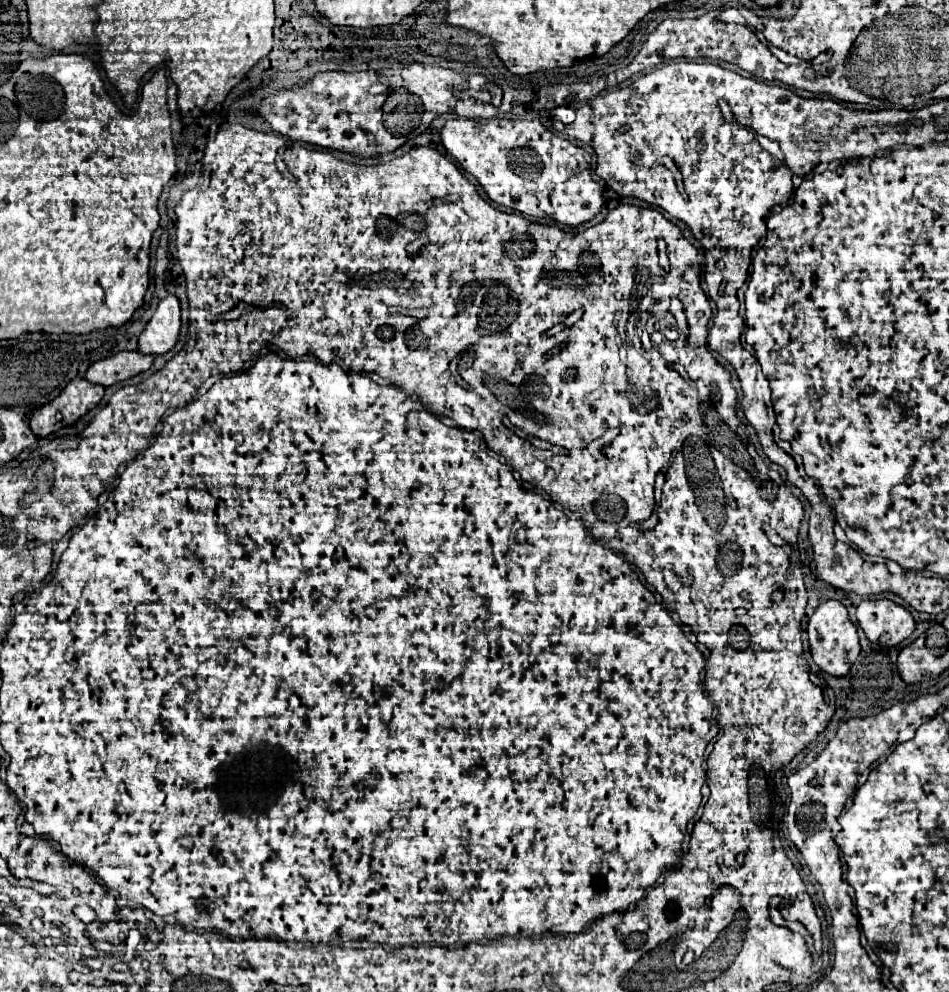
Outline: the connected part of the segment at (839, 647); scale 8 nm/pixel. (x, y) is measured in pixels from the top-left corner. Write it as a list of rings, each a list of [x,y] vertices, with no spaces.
[[[826,600],[822,602],[816,612],[812,614],[808,622],[808,640],[810,640],[810,652],[814,662],[820,666],[820,670],[832,674],[832,676],[846,676],[850,666],[860,654],[860,644],[858,644],[858,630],[848,618],[848,610],[842,602],[838,600]]]

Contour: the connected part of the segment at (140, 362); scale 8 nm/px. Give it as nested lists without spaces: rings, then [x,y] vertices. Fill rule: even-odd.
[[[118,352],[112,356],[106,356],[102,360],[96,360],[88,370],[86,378],[94,384],[112,386],[116,382],[122,382],[126,378],[132,378],[152,366],[154,356],[142,354],[142,352]]]

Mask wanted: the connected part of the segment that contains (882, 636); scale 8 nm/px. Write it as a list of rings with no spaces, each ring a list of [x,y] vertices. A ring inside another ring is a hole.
[[[888,598],[860,602],[856,608],[856,618],[866,638],[882,646],[900,644],[914,632],[916,626],[912,614]]]

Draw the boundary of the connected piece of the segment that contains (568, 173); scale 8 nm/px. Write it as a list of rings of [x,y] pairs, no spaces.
[[[454,118],[446,120],[440,136],[446,152],[462,166],[462,170],[480,182],[496,204],[518,210],[526,216],[536,216],[536,194],[548,188],[550,204],[554,208],[552,218],[566,226],[580,226],[592,220],[604,204],[604,188],[592,178],[590,152],[560,134],[550,132],[540,120]]]

